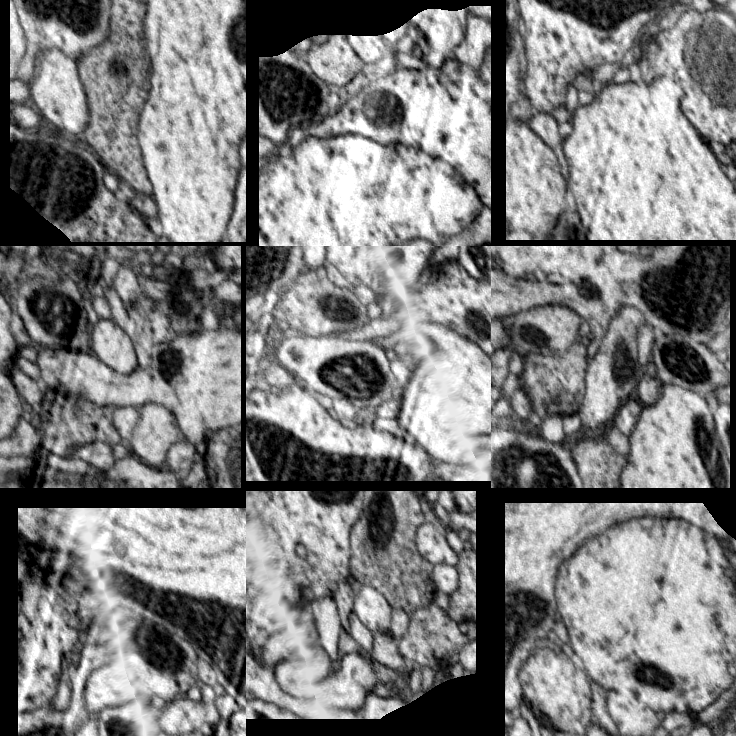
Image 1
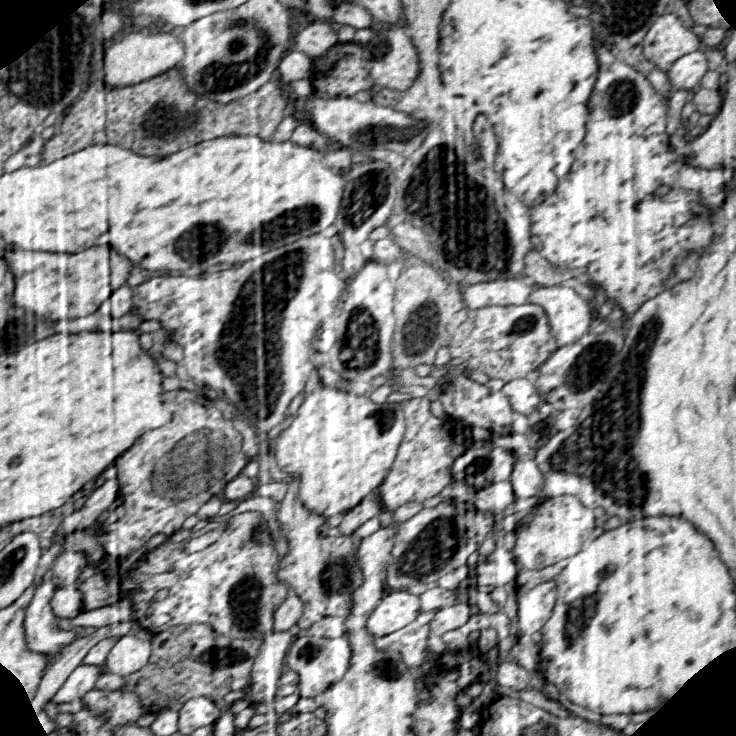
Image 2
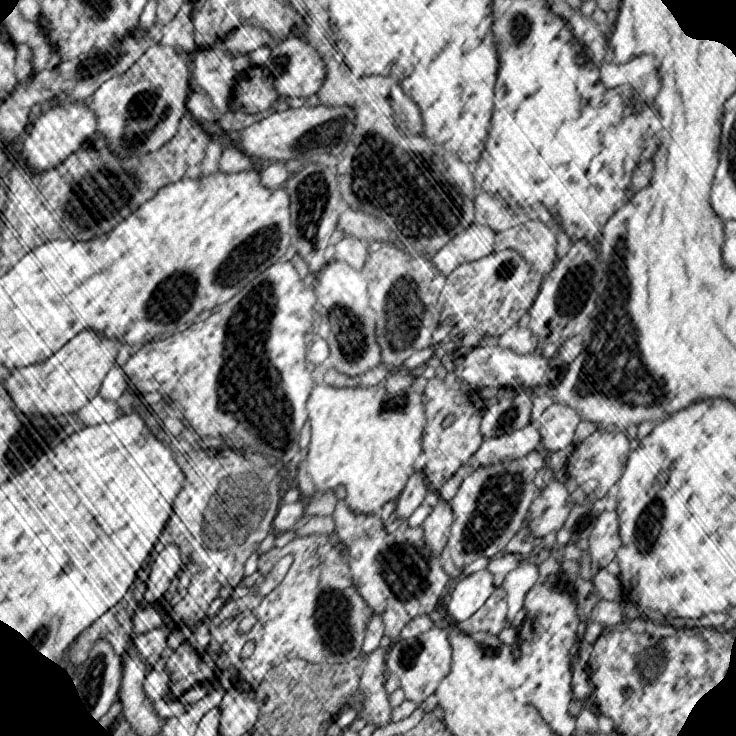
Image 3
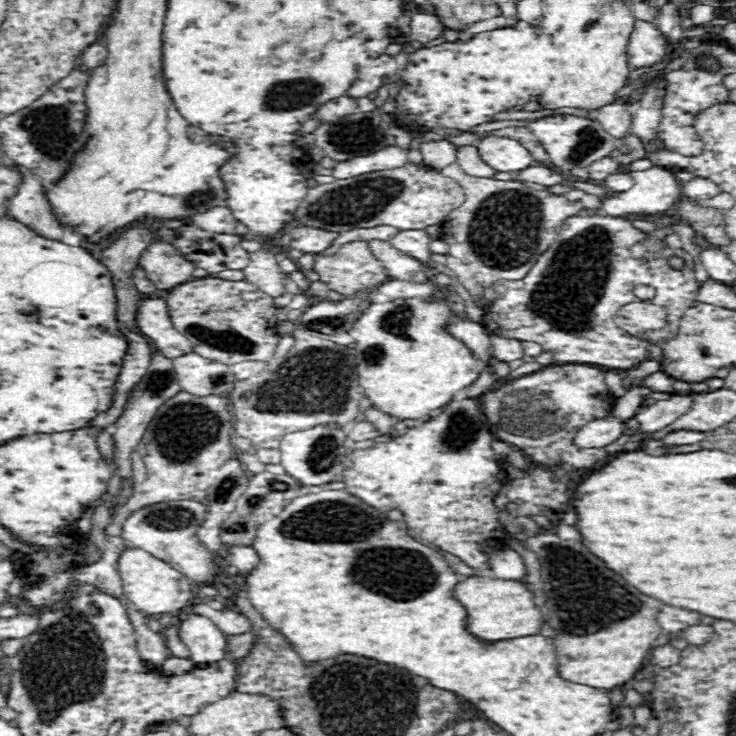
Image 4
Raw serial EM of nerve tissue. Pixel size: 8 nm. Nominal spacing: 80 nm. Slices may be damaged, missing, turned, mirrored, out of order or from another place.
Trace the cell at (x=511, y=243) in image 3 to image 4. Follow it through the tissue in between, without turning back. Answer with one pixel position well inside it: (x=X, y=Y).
(x=152, y=319)

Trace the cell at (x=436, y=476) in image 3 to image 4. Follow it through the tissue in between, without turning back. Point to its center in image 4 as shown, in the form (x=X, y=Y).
(x=352, y=266)

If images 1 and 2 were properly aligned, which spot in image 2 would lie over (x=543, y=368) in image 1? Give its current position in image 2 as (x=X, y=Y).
(x=348, y=57)

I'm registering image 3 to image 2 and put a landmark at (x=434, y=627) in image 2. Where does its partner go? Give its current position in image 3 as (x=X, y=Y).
(x=515, y=591)

